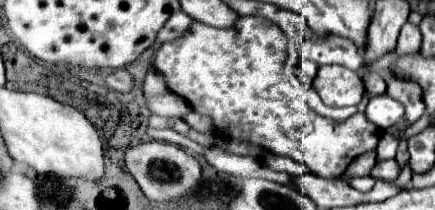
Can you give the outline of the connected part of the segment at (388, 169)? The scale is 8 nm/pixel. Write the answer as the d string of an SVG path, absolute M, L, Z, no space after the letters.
M384 159L384 161L376 161L372 171L370 171L370 177L372 179L385 179L394 180L398 177L400 169L395 159Z

